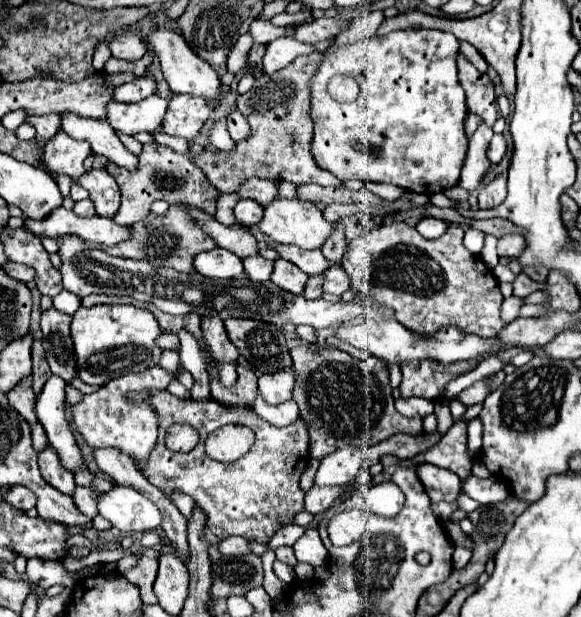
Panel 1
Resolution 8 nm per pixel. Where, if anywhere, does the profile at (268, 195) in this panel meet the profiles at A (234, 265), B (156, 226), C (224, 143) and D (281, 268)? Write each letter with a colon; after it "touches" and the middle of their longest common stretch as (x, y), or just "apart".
A: apart
B: apart
C: apart
D: apart

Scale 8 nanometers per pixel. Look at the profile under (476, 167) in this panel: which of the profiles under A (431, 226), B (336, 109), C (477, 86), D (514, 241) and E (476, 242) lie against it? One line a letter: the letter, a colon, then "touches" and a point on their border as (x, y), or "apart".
A: apart
B: touches (464, 159)
C: touches (487, 124)
D: apart
E: apart

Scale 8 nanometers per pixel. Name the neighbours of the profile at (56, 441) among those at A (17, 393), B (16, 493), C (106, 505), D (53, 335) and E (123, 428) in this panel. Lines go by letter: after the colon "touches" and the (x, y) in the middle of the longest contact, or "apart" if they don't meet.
A: touches (34, 410)
B: apart
C: apart
D: touches (60, 378)
E: touches (71, 424)

